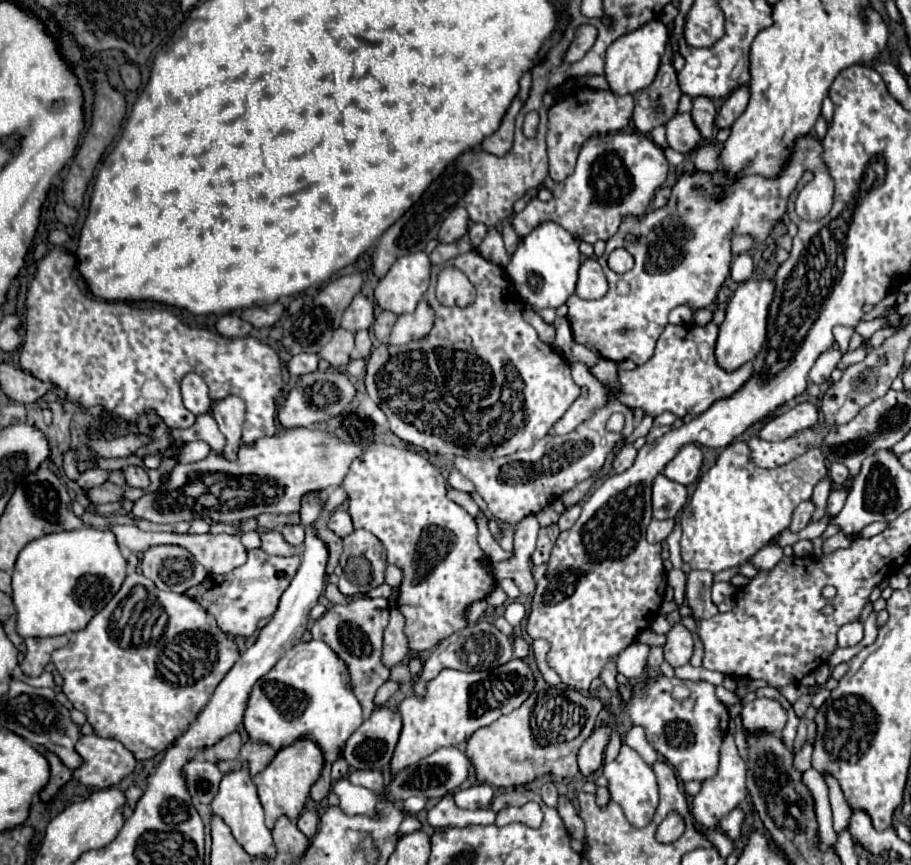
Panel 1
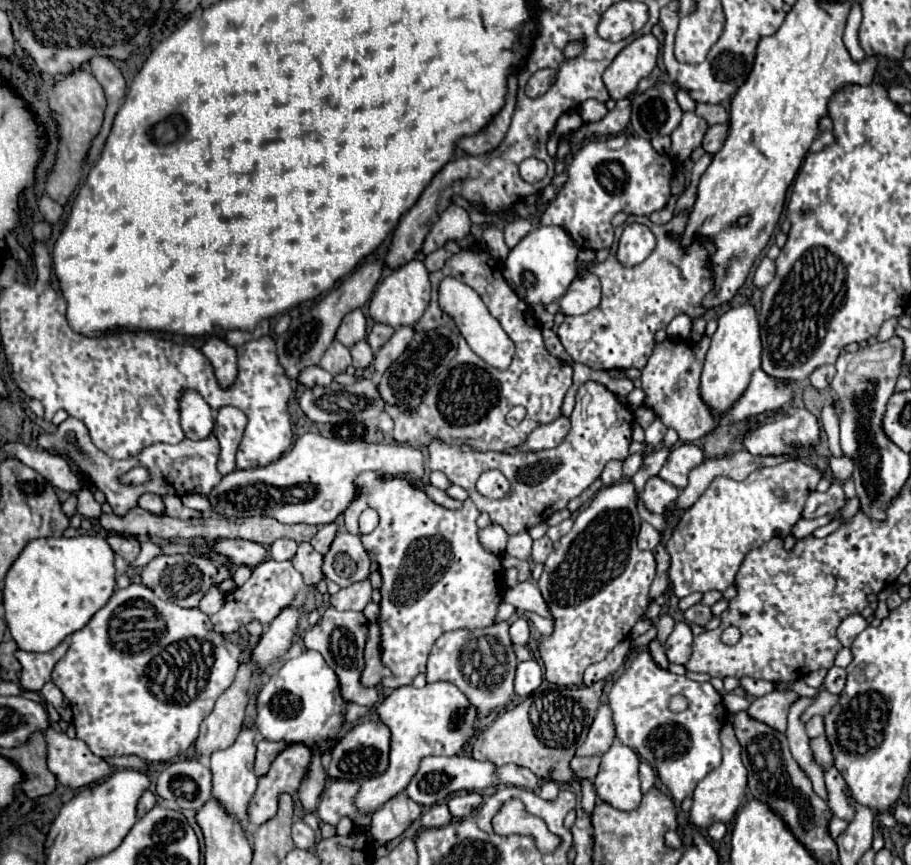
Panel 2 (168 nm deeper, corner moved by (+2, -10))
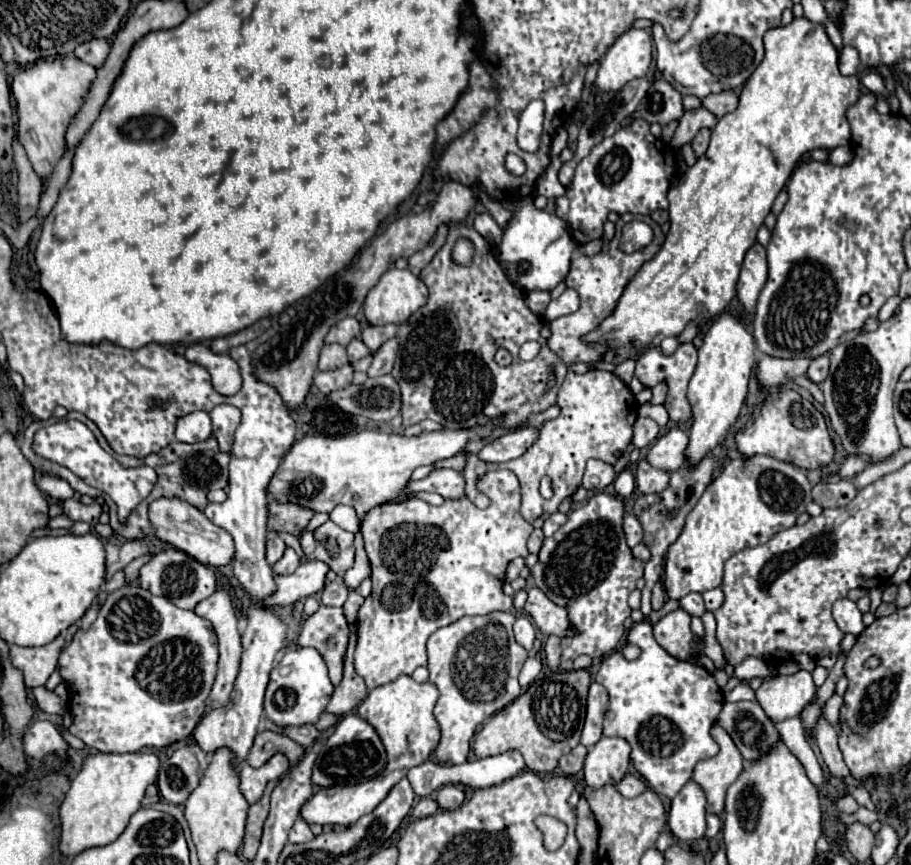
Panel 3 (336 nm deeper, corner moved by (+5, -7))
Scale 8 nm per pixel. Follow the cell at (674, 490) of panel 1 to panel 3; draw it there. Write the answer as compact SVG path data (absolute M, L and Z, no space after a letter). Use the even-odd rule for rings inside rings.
M640 461L638 469L634 473L636 479L636 487L640 493L658 493L662 489L666 489L668 483L668 473L662 469L652 467L648 461Z

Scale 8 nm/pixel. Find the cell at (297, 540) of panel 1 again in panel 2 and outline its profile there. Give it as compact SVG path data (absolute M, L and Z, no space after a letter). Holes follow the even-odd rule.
M281 538L281 540L275 540L273 544L271 544L271 558L273 560L291 560L293 556L295 556L295 552L297 552L297 542L293 542L293 540L287 540L287 538Z

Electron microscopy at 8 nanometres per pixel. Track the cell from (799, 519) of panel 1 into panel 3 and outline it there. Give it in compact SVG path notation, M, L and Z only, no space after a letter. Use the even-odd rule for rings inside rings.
M842 479L836 483L818 483L812 487L812 499L826 507L844 507L856 497L858 489L850 479Z

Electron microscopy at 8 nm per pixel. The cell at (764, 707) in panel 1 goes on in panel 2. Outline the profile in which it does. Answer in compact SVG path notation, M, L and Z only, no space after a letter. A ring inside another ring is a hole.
M773 690L771 694L767 696L761 696L761 698L755 698L747 710L747 714L767 726L771 726L773 730L779 730L779 732L785 732L787 728L787 712L789 712L789 706L791 702L797 700L797 694L795 692L779 692L779 690Z

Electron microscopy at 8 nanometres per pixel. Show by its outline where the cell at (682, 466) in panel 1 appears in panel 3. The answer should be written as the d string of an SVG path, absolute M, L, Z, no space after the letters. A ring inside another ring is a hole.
M672 427L650 445L646 459L650 465L666 473L672 473L684 465L686 447L688 447L688 433L682 427Z

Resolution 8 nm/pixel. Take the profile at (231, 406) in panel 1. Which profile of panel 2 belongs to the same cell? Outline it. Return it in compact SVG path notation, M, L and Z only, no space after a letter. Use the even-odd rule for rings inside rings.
M223 406L217 412L213 434L221 442L221 456L219 456L219 472L229 474L235 470L235 454L239 440L245 432L247 416L235 406Z

